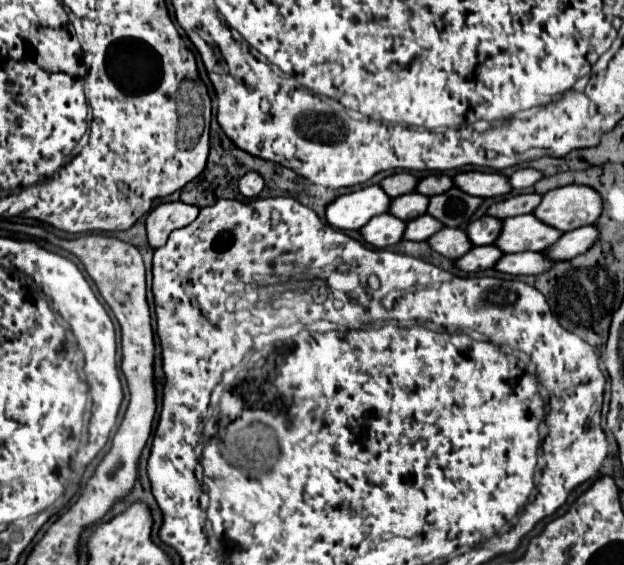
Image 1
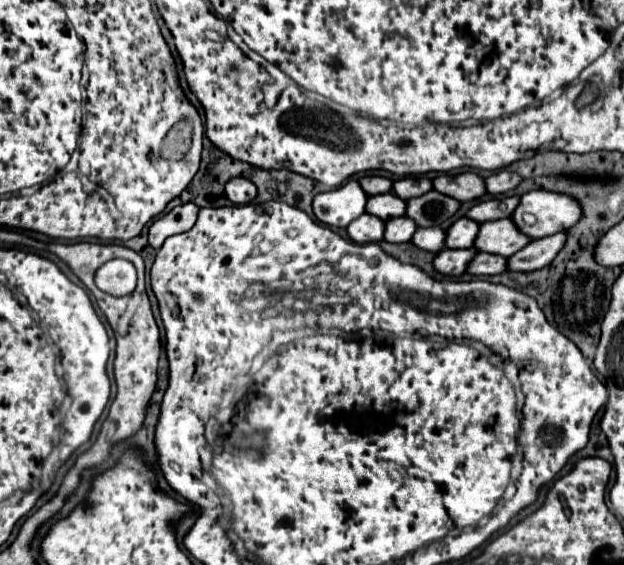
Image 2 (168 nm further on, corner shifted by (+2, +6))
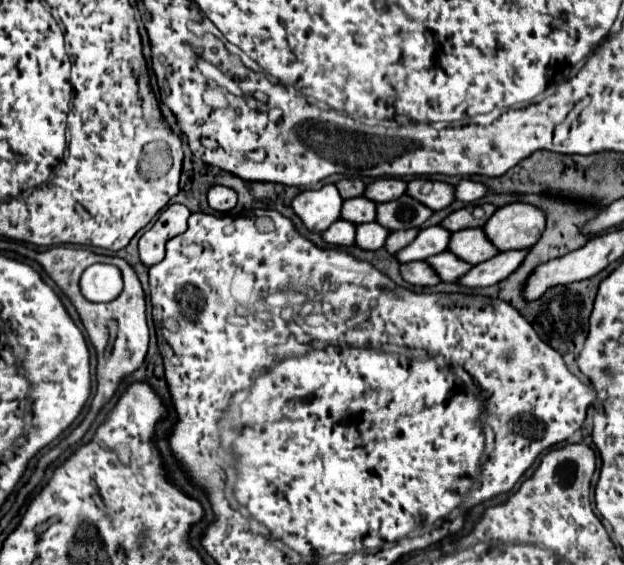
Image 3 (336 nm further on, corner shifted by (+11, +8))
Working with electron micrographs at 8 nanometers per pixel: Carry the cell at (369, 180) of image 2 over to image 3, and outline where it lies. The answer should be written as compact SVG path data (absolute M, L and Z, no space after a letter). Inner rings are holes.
M340 180L340 182L336 182L336 188L338 188L342 200L348 200L348 198L362 196L364 182L362 180Z

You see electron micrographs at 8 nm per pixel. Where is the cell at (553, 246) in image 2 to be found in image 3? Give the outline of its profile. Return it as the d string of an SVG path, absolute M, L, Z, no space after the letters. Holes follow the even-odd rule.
M508 250L508 252L500 252L496 258L486 260L482 264L472 266L464 276L460 276L460 280L456 280L462 286L468 288L486 288L486 286L494 286L498 282L502 282L504 278L508 278L524 260L524 256L528 254L528 250Z

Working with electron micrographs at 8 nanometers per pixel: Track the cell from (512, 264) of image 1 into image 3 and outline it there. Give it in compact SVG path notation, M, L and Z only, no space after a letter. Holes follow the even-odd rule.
M440 252L440 254L432 256L432 258L428 258L426 264L440 276L442 282L458 280L464 272L468 272L468 268L472 268L470 264L464 264L460 258L456 258L450 252Z

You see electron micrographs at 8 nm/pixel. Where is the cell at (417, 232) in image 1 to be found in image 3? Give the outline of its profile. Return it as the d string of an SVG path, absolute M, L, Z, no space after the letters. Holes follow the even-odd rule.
M368 222L368 224L358 224L356 228L356 246L362 250L378 250L384 246L388 238L388 230L382 228L378 222Z

